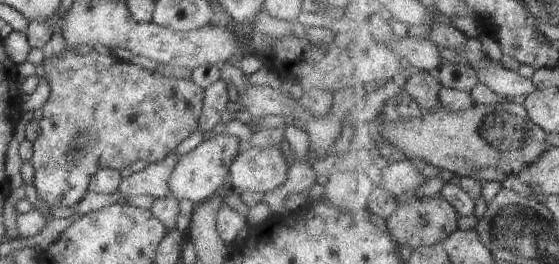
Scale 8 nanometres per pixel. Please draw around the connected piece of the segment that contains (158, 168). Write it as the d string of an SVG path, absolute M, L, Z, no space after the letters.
M168 155L149 164L140 172L133 172L126 178L122 178L118 191L122 193L122 198L130 195L151 195L154 199L172 196L168 179L178 165L176 155Z

